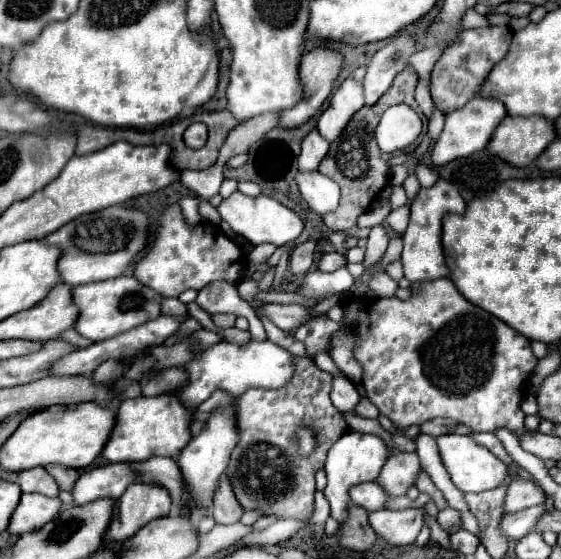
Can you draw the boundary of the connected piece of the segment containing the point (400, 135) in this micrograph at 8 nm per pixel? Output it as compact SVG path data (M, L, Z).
M397 104L385 110L375 130L375 136L377 136L379 148L389 154L413 144L421 134L421 128L423 128L423 122L419 114L407 104Z

